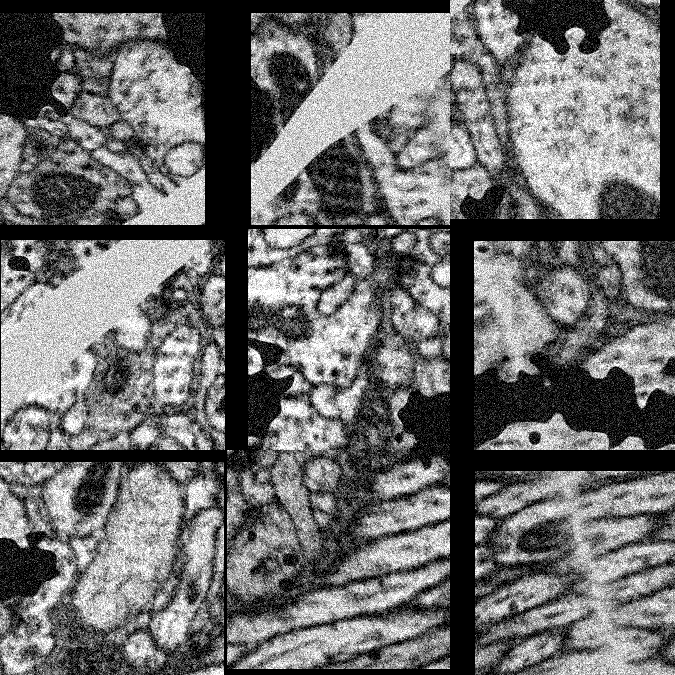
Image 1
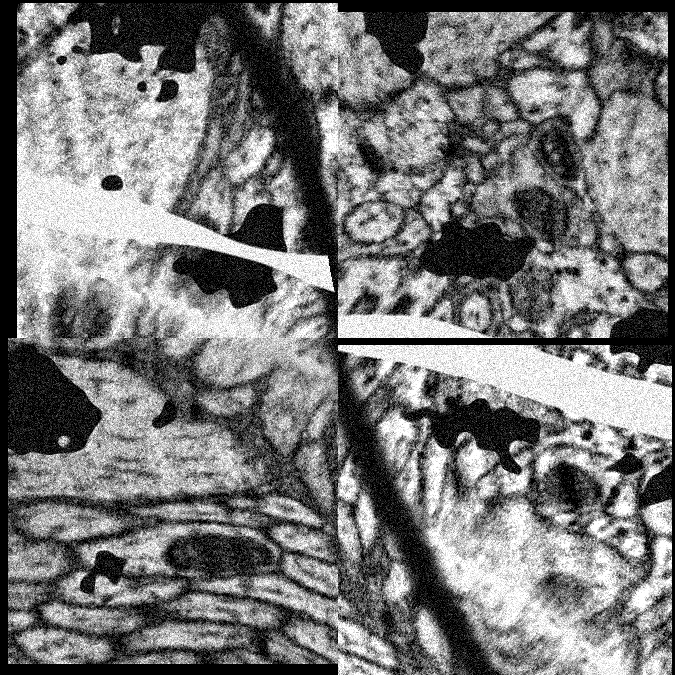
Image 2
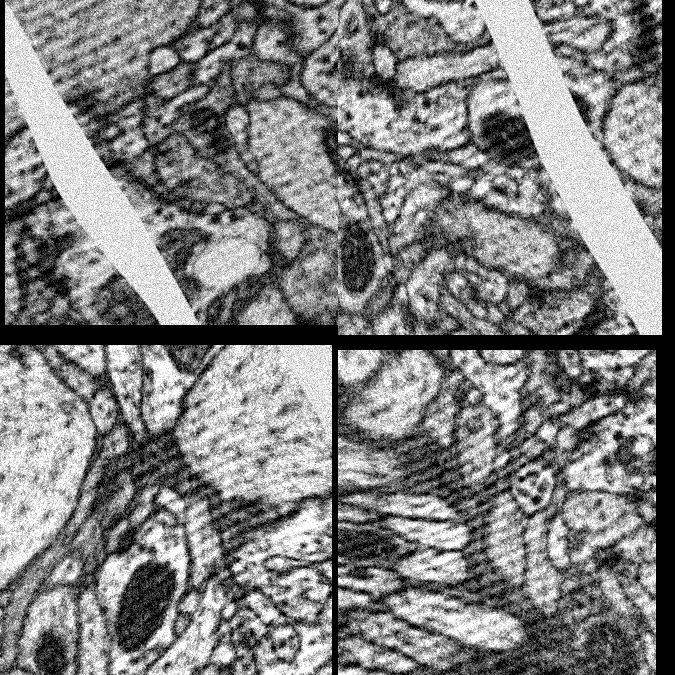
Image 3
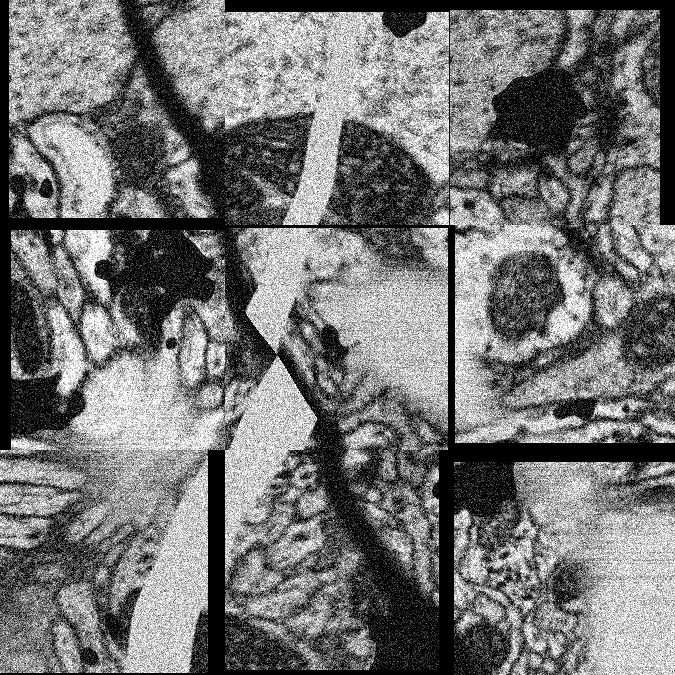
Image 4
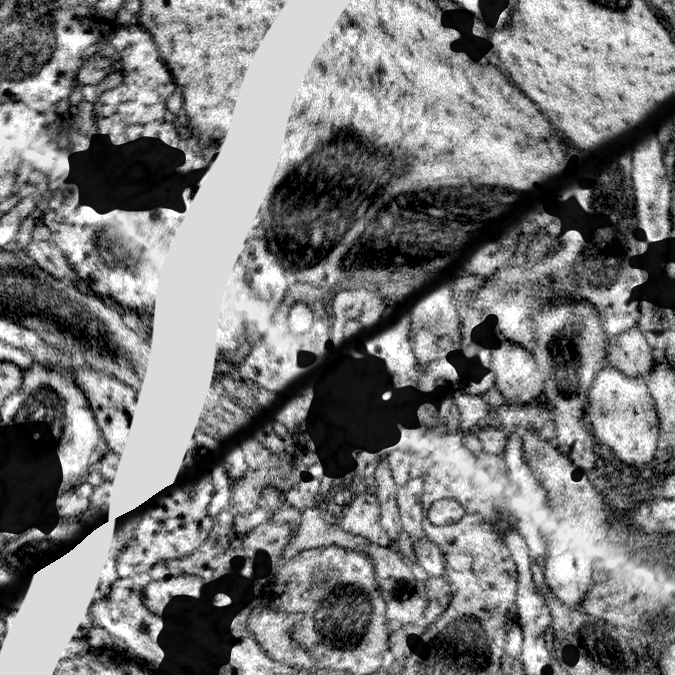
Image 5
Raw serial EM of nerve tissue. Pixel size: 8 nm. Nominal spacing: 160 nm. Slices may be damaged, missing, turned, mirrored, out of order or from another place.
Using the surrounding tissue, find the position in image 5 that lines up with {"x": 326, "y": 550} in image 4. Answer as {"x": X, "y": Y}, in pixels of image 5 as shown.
{"x": 394, "y": 549}

